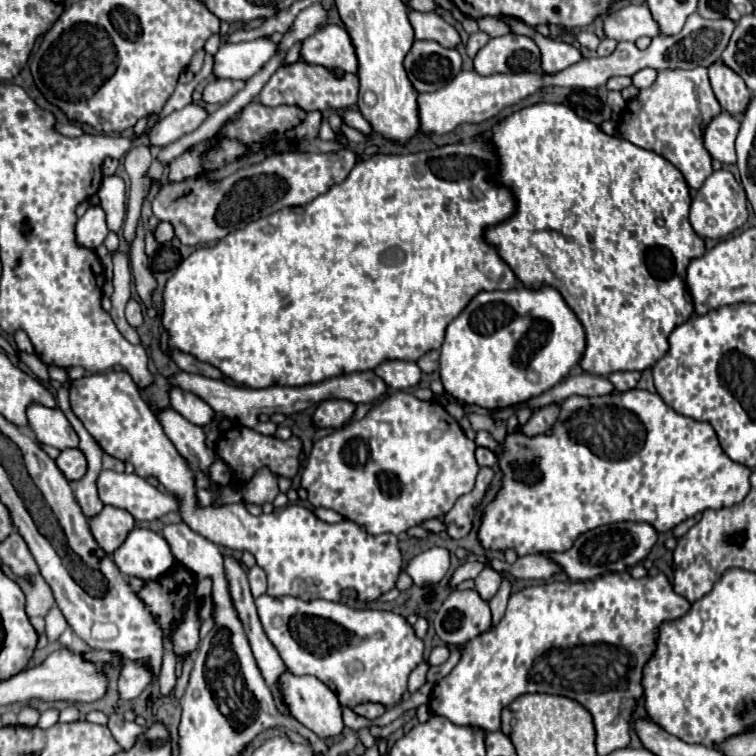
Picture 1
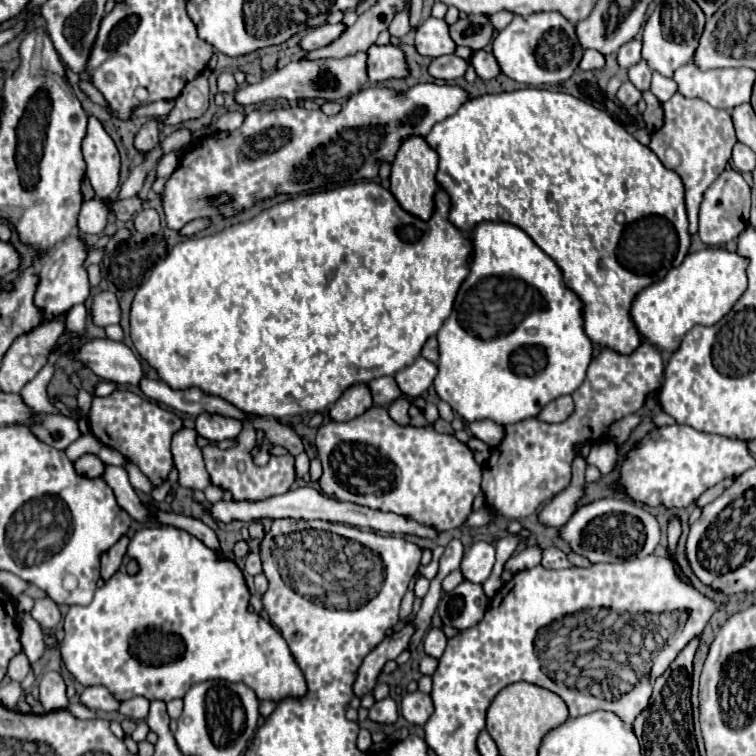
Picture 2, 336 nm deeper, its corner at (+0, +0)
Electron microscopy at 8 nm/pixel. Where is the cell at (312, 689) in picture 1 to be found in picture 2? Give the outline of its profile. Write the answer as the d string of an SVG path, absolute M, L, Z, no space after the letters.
M152 525L152 527L144 527L140 529L127 547L127 555L136 557L138 565L140 565L140 573L136 575L128 575L128 573L114 573L102 587L96 589L94 599L88 605L72 605L64 617L64 641L62 645L54 641L54 645L60 649L62 653L62 661L66 665L66 669L74 675L74 679L78 683L82 683L84 687L90 685L104 685L108 687L114 697L118 701L126 701L132 699L136 695L142 695L146 699L162 699L162 701L172 701L176 697L184 697L186 691L200 681L206 679L226 679L226 681L242 681L246 683L250 689L256 691L258 699L268 699L268 701L284 701L284 697L304 697L304 693L308 691L306 681L304 681L304 673L300 673L300 667L296 665L296 659L292 657L284 637L280 637L280 633L260 615L250 615L248 613L248 601L250 601L250 593L244 581L242 571L232 563L232 561L218 561L216 553L210 551L200 539L192 537L188 531L184 529L176 529L172 525Z

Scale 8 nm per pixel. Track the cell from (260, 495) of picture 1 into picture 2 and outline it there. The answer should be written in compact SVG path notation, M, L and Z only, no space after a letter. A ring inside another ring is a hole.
M244 425L240 435L236 437L236 445L230 449L218 449L214 445L202 447L206 469L210 473L210 481L226 491L232 491L234 499L250 499L250 501L260 501L272 495L282 495L290 489L294 483L294 457L292 455L282 455L282 457L272 457L268 465L256 467L250 457L250 449L256 445L256 431L250 425ZM222 455L236 455L228 459L226 469L222 471Z

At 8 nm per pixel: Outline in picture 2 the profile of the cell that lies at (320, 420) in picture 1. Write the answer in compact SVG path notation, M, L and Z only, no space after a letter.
M352 385L344 391L344 395L332 405L330 419L332 421L352 421L372 407L372 397L366 385Z

